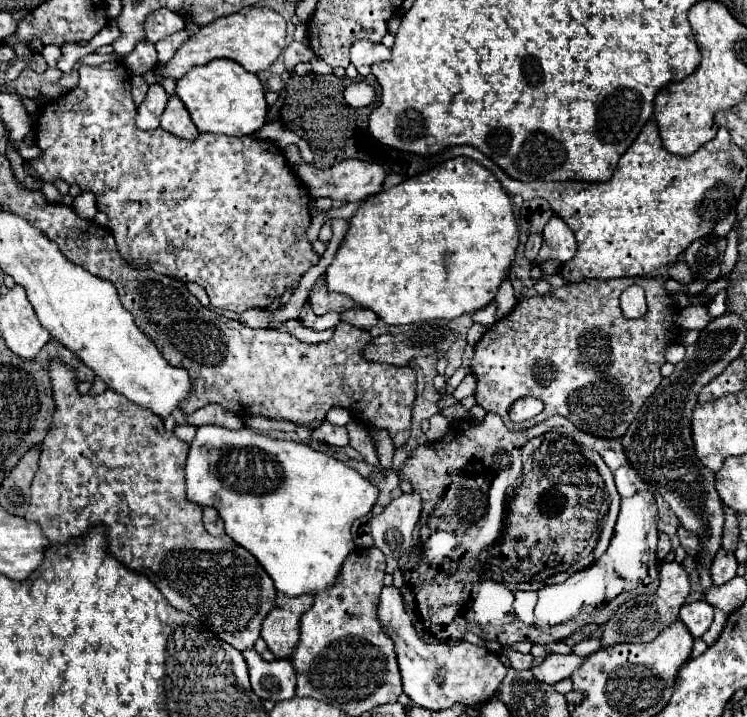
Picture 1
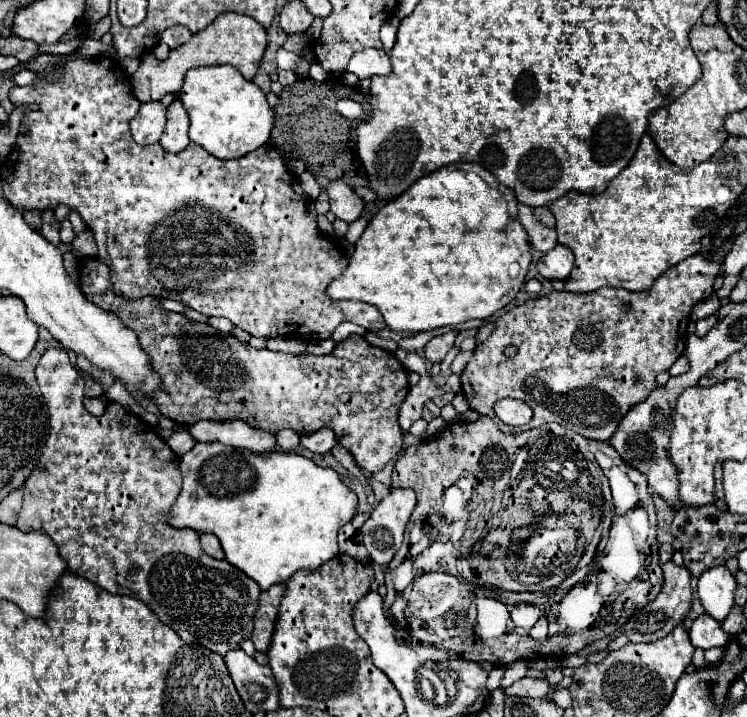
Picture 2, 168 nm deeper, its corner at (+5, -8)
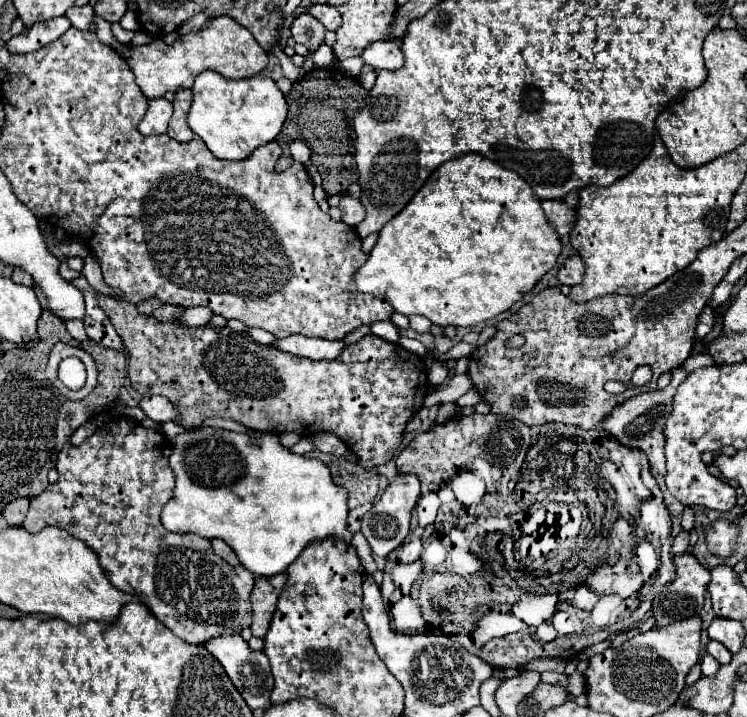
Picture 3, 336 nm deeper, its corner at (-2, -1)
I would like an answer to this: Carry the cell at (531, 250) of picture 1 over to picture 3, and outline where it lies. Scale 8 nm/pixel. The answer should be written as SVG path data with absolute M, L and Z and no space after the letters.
M542 201L540 205L542 205L542 211L544 211L546 219L554 227L554 231L558 233L558 237L568 235L570 229L574 227L576 211L566 207L562 201Z

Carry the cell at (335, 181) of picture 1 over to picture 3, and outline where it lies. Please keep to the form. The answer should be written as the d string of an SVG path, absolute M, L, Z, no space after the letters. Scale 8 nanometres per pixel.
M344 193L344 195L340 195L340 211L342 211L342 221L346 223L346 225L350 225L350 227L356 227L364 217L366 217L366 209L364 209L364 205L356 199L356 197L352 197L350 193Z

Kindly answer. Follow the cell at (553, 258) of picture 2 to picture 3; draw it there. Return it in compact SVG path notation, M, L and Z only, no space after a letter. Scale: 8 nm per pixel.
M570 255L564 265L560 267L558 271L558 279L562 285L576 285L582 281L582 275L584 275L584 265L582 265L582 259L580 255Z

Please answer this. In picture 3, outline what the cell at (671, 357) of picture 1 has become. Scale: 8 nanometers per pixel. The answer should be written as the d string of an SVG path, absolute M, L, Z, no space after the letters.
M692 353L692 355L682 363L682 367L680 367L680 369L684 369L684 371L692 373L692 371L696 371L696 369L712 367L712 365L714 365L714 359L712 359L708 353Z

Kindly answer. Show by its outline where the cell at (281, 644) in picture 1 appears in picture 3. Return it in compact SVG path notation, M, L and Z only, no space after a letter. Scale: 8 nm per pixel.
M278 573L276 577L258 577L256 579L256 585L252 589L252 609L254 609L254 617L252 617L252 635L254 637L264 637L268 627L270 627L270 621L272 621L272 615L276 611L276 603L278 603L278 597L286 585L288 577L286 573Z

